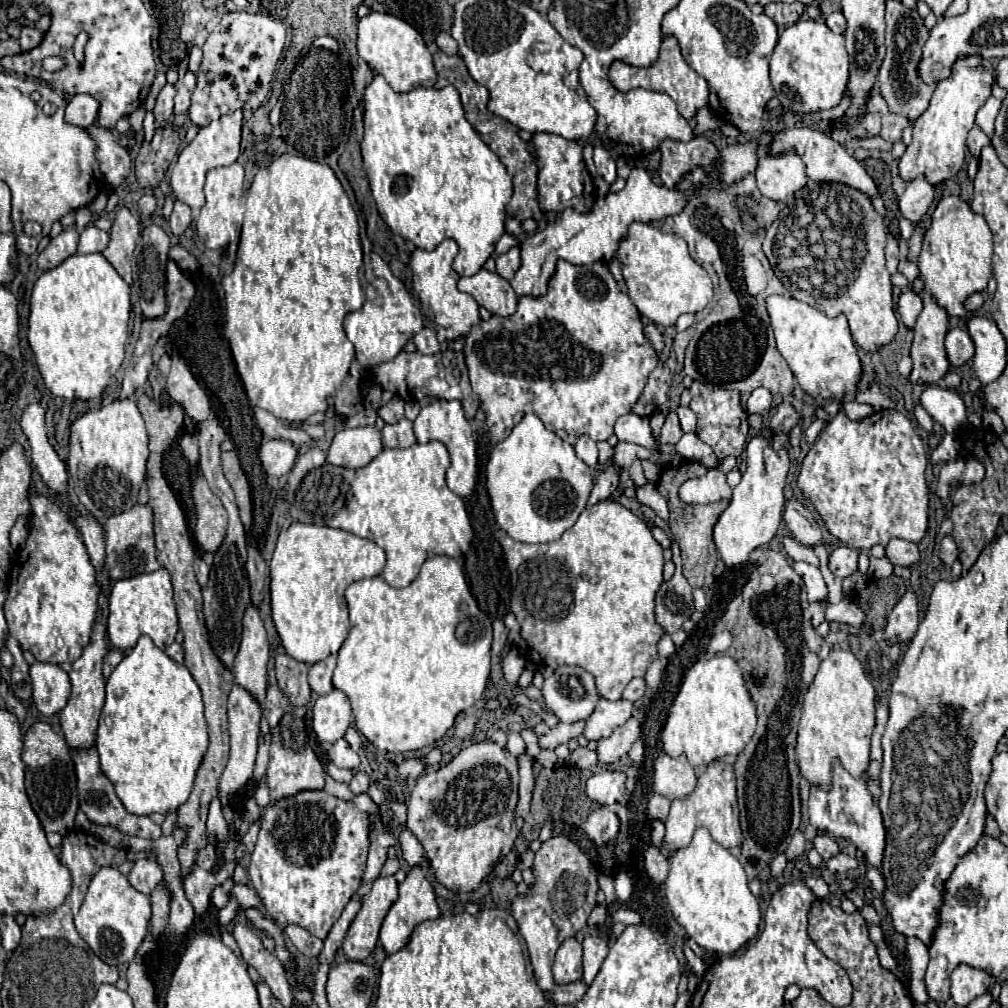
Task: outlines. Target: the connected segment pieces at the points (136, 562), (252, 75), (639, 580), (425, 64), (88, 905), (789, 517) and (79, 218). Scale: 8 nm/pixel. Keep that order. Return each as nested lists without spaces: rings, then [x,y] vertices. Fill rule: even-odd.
[[[136,504],[132,510],[118,516],[110,516],[104,522],[104,544],[106,544],[106,570],[116,582],[118,578],[132,578],[134,574],[154,572],[160,568],[154,548],[154,530],[152,530],[152,508]]]
[[[228,12],[208,36],[204,60],[198,70],[198,86],[192,92],[188,116],[198,126],[208,126],[214,118],[236,108],[256,110],[270,96],[274,70],[282,54],[286,28],[280,20],[265,13]]]
[[[604,500],[598,502],[594,506],[588,506],[582,510],[582,514],[578,516],[576,524],[566,530],[562,534],[560,540],[548,542],[548,544],[524,544],[524,542],[516,542],[512,540],[504,530],[496,532],[496,540],[500,542],[500,546],[504,548],[504,556],[506,556],[506,564],[510,570],[510,584],[512,584],[512,600],[510,600],[510,610],[514,612],[516,620],[522,626],[522,642],[520,642],[520,654],[534,662],[536,666],[550,666],[550,668],[558,668],[562,664],[572,664],[572,666],[580,666],[584,670],[588,670],[594,678],[596,678],[596,686],[600,690],[600,696],[606,700],[620,700],[624,688],[628,686],[628,682],[636,676],[644,676],[650,662],[656,658],[656,644],[658,640],[666,634],[662,630],[662,626],[658,626],[656,618],[654,618],[654,598],[656,592],[662,584],[662,566],[664,566],[664,558],[662,558],[662,546],[652,538],[650,528],[646,526],[646,522],[642,518],[638,518],[634,512],[630,512],[628,508],[624,508],[622,504],[618,504],[616,500]]]
[[[370,12],[358,22],[358,54],[360,58],[386,78],[394,92],[410,92],[416,86],[434,86],[436,70],[432,54],[428,52],[422,36],[408,22],[392,14]]]
[[[100,868],[88,886],[86,898],[80,906],[78,916],[74,918],[74,924],[82,940],[92,948],[92,952],[102,962],[118,966],[130,962],[136,956],[146,936],[148,920],[150,920],[150,898],[132,888],[128,878],[120,874],[116,868]]]
[[[790,498],[786,502],[786,508],[784,508],[784,524],[786,528],[790,530],[792,538],[802,542],[804,546],[816,546],[816,544],[822,544],[824,538],[822,538],[822,532],[810,512],[808,506],[800,504],[796,498]]]
[[[81,208],[76,211],[75,215],[75,228],[78,232],[81,232],[90,224],[92,220],[92,213],[88,208]]]

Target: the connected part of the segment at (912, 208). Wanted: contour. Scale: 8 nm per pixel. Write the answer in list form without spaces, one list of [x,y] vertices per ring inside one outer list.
[[[922,176],[908,182],[906,192],[898,200],[902,216],[908,218],[910,222],[920,220],[932,206],[934,194],[936,194],[936,188],[930,182],[926,182],[926,178],[922,178]]]

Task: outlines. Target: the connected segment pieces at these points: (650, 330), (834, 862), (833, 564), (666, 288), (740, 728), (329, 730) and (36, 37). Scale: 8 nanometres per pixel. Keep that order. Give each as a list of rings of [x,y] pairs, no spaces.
[[[648,324],[646,326],[646,338],[650,340],[650,344],[654,346],[654,350],[660,354],[662,348],[664,348],[664,342],[662,342],[662,334],[658,332],[658,328],[654,324]]]
[[[838,854],[838,856],[834,856],[834,858],[830,858],[830,860],[826,862],[828,870],[834,872],[834,874],[848,872],[848,870],[850,870],[848,864],[860,864],[860,860],[858,860],[858,858],[850,858],[848,854]]]
[[[838,546],[830,554],[830,570],[838,578],[846,578],[858,570],[858,550],[850,546]]]
[[[632,222],[626,238],[618,242],[622,274],[628,286],[628,296],[642,316],[660,326],[674,326],[680,314],[704,310],[712,300],[712,280],[708,272],[690,256],[688,244],[670,232],[662,232],[644,222]]]
[[[714,656],[710,660],[696,662],[686,672],[662,730],[662,748],[674,758],[686,754],[688,762],[698,768],[726,754],[738,756],[746,742],[750,742],[756,727],[756,706],[746,690],[746,680],[742,678],[738,662],[730,656]]]
[[[332,690],[314,702],[312,728],[322,744],[334,744],[352,724],[350,700],[342,690]]]
[[[24,26],[24,28],[22,28],[22,34],[20,34],[20,38],[18,38],[20,48],[22,48],[24,52],[36,48],[36,46],[40,44],[42,36],[44,36],[44,32],[40,32],[40,30],[36,30],[36,28],[26,28],[26,26]]]

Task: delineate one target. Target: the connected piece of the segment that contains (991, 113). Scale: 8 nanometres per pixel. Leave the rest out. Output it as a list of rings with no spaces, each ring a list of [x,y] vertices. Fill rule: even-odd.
[[[990,96],[986,100],[986,104],[976,114],[976,126],[982,128],[982,132],[988,138],[992,138],[992,134],[994,134],[994,120],[998,116],[998,110],[1000,110],[1000,100],[996,100],[994,96]]]

